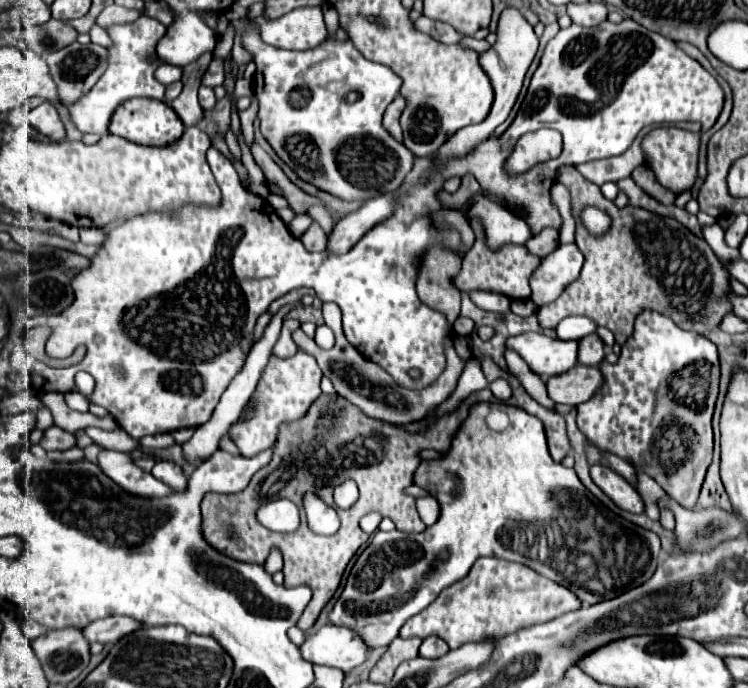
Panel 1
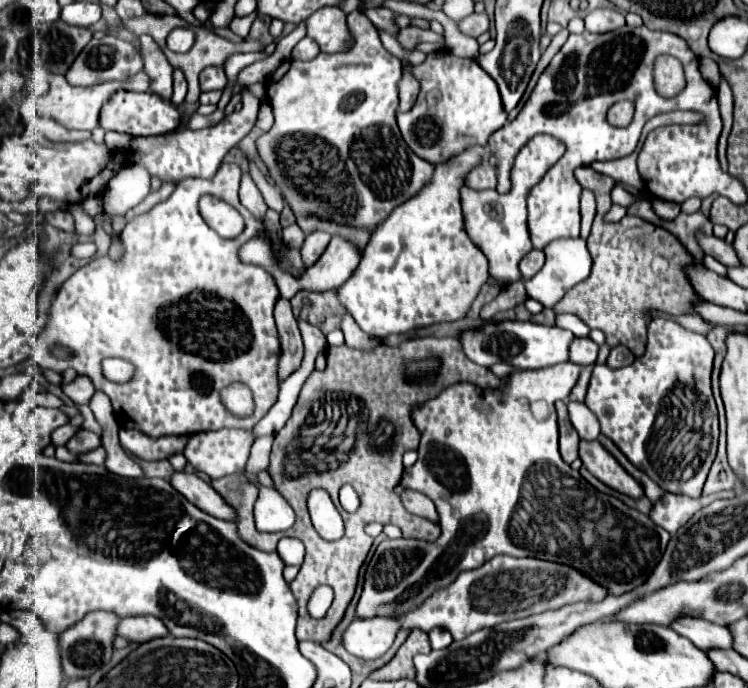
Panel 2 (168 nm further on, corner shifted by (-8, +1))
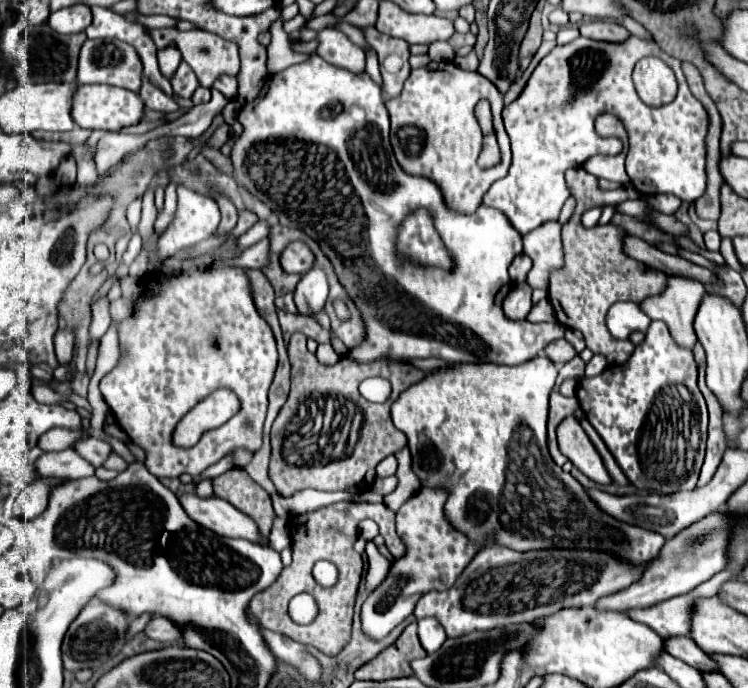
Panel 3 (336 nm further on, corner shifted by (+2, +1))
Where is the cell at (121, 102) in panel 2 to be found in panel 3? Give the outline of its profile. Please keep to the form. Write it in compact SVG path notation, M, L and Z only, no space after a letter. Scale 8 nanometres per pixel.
M78 84L78 96L74 96L74 122L80 128L122 130L142 122L142 118L144 118L144 104L136 92L122 90L118 86L106 86L106 84L94 84L94 86Z

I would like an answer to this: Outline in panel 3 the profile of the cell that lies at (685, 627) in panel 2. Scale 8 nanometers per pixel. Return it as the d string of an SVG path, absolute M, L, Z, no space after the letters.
M722 572L708 582L700 584L688 594L658 602L650 608L636 608L634 612L628 612L628 616L636 622L642 622L650 626L654 632L658 632L662 638L672 636L690 636L692 632L692 612L694 612L694 600L698 598L710 598L714 592L728 580L728 576L722 576Z

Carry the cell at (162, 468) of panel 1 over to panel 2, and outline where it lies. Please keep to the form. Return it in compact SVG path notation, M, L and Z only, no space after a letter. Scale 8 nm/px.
M176 472L170 482L182 496L186 496L194 506L204 510L206 514L220 518L220 520L236 522L236 512L232 512L232 508L226 504L226 500L220 498L220 494L214 492L214 488L208 482L204 482L202 478L198 478L196 474Z

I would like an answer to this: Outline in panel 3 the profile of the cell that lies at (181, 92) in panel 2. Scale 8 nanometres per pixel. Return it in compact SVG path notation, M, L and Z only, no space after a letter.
M164 48L164 50L158 50L158 64L160 64L160 72L164 78L172 80L174 72L178 70L180 66L180 52L176 48Z

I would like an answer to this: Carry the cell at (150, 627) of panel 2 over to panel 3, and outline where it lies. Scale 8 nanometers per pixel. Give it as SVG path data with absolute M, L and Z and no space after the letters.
M154 616L146 628L144 628L144 634L152 640L158 640L158 642L164 642L164 644L172 644L176 640L180 640L182 636L178 636L178 628L174 628L174 624L170 626L168 624L170 620L162 620L162 616Z

